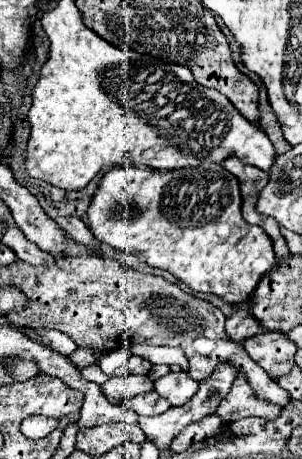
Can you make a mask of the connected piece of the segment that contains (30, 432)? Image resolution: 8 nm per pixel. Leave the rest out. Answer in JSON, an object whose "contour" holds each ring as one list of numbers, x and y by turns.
{"contour":[[32,415,21,422,21,432,27,438,45,438,55,428,57,420,45,416]]}

